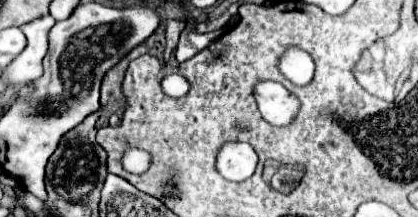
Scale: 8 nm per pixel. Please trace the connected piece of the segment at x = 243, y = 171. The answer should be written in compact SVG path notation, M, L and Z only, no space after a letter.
M228 142L224 148L220 148L216 168L226 180L242 182L254 174L257 162L258 156L250 144Z

